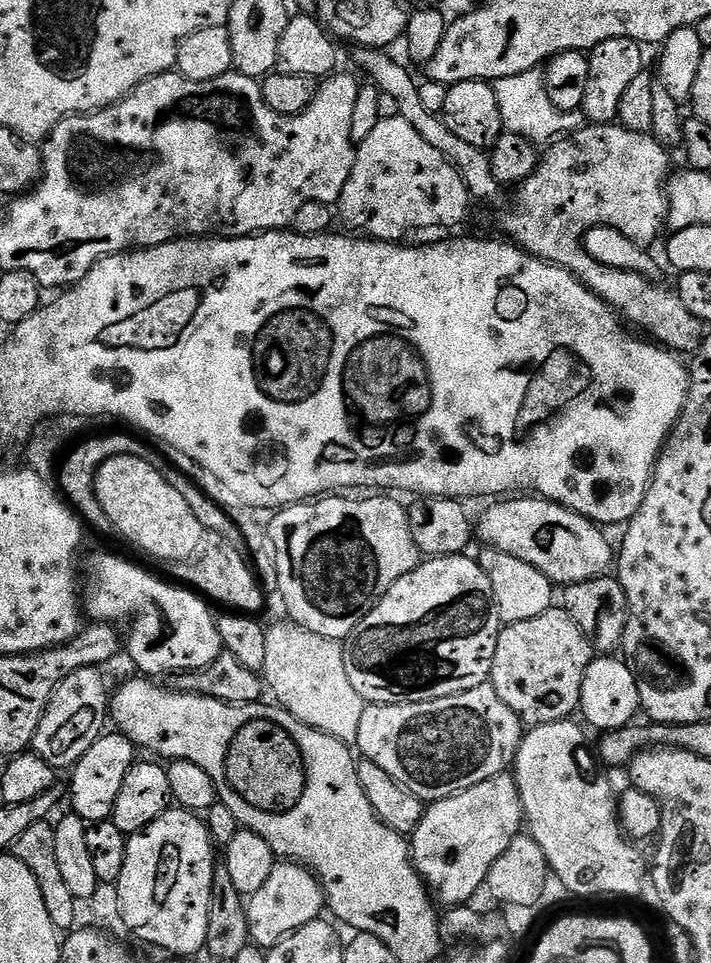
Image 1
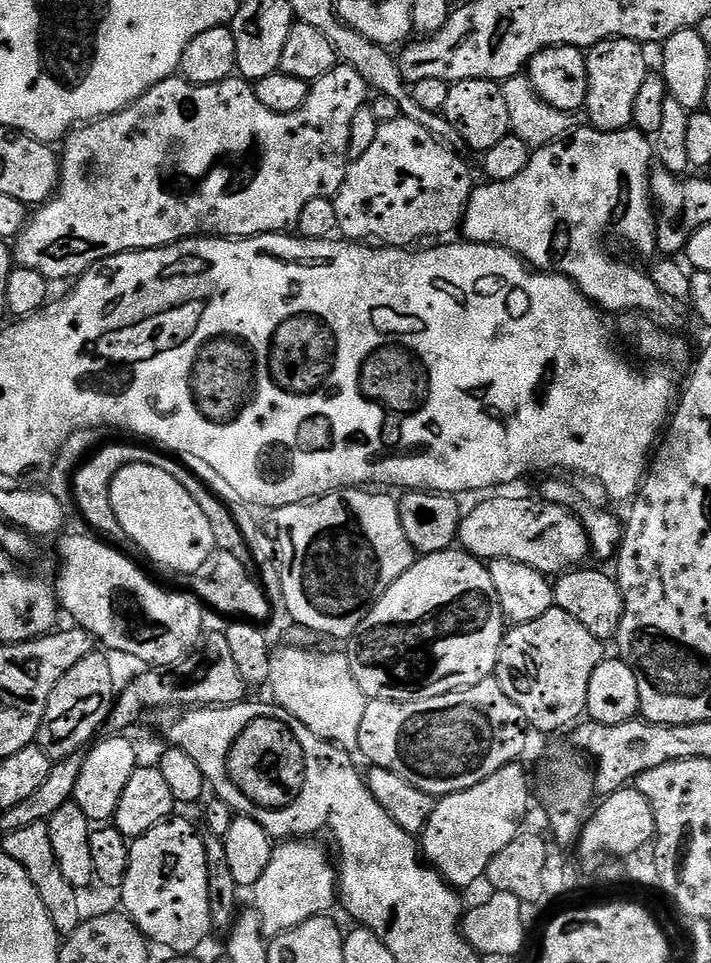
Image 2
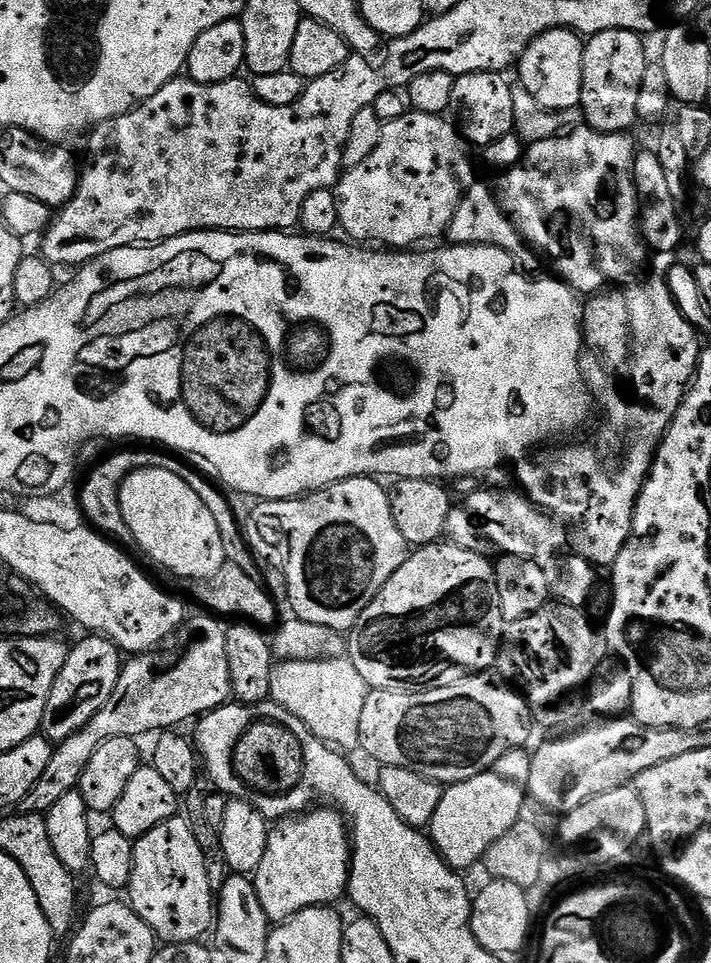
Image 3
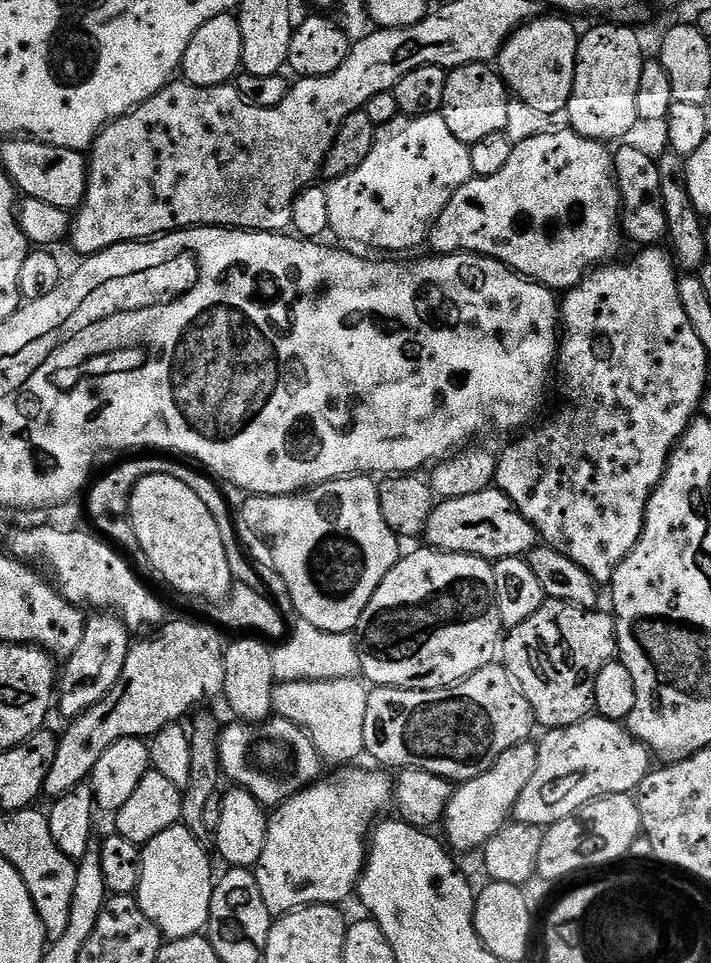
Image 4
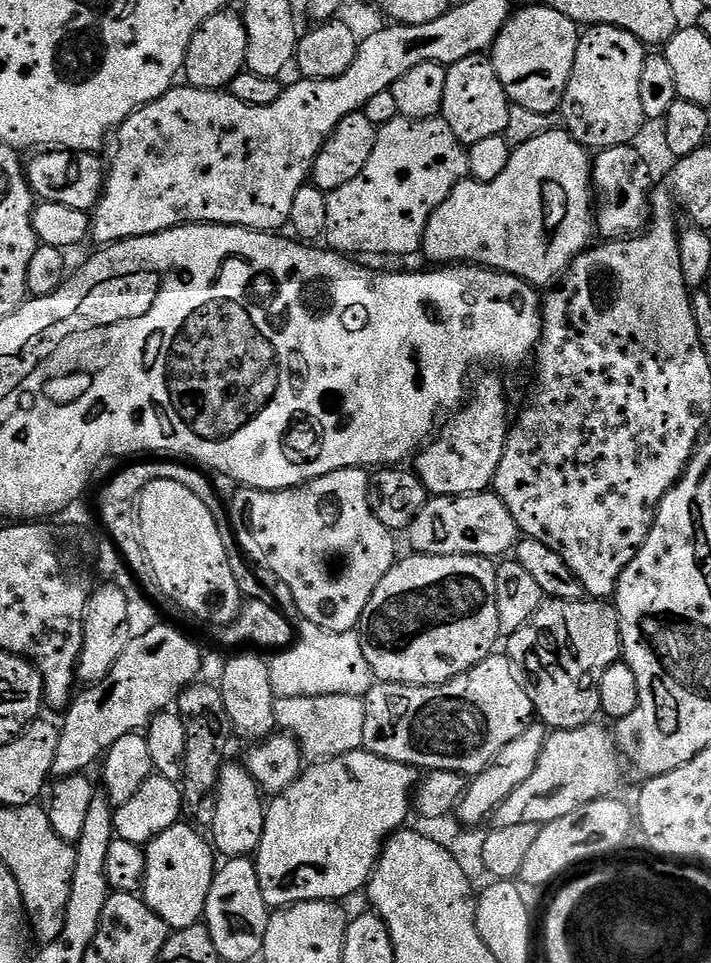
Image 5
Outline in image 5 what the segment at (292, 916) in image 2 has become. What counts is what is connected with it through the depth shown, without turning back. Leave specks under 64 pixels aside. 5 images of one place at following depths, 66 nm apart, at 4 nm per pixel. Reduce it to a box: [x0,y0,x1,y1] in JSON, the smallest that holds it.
[254,751,418,909]

